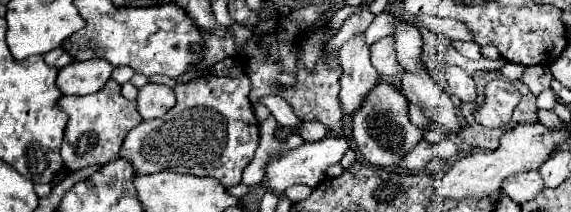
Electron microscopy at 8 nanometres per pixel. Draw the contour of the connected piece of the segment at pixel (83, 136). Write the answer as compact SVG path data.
M110 79L98 93L84 97L62 97L60 107L68 113L68 125L64 131L62 143L62 161L70 171L78 171L88 165L110 163L118 159L118 151L122 147L124 137L130 129L134 129L142 117L136 111L136 103L128 101L120 93L120 85Z

